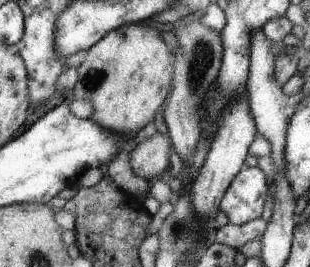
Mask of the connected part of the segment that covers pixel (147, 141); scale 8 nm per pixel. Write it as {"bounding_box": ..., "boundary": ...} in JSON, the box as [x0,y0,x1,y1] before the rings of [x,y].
{"bounding_box":[129,132,171,182],"boundary":[[[153,132],[129,150],[129,166],[137,178],[153,182],[170,169],[171,141],[168,134]]]}

